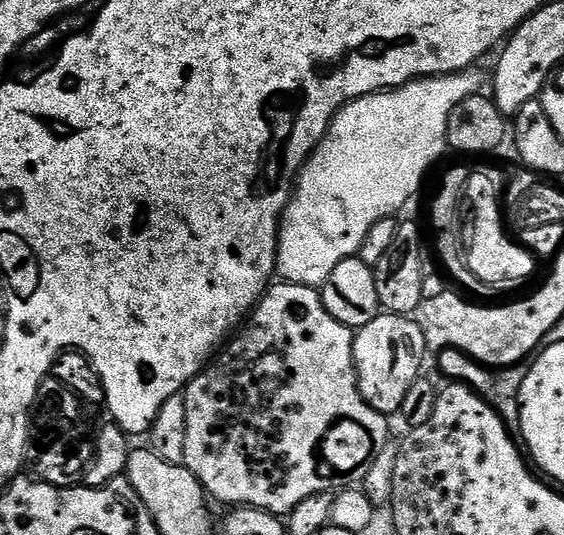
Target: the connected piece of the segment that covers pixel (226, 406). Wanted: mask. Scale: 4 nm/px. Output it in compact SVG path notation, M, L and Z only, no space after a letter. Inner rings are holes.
M274 284L262 296L257 308L251 314L253 325L246 324L224 346L220 356L185 386L183 390L186 407L184 466L191 471L191 475L195 475L195 479L199 479L206 494L212 500L214 497L215 500L222 501L225 507L248 507L262 509L268 513L288 515L293 512L295 507L299 507L305 499L311 499L320 493L344 491L364 482L365 476L369 474L371 463L375 463L379 451L383 451L383 447L391 440L391 433L389 433L390 418L371 408L363 399L357 386L357 372L353 366L354 330L339 323L329 314L327 307L321 301L320 292L316 288L307 285L280 284Z

